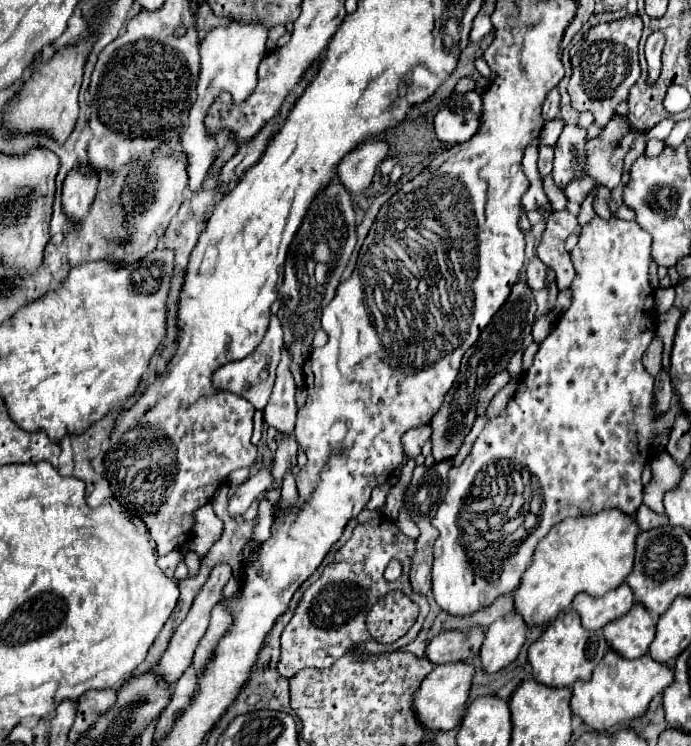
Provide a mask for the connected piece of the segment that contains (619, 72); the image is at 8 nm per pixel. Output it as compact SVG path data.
M626 16L616 22L598 24L582 34L582 38L570 48L572 62L572 78L568 84L568 94L572 98L572 106L578 112L592 112L596 118L596 126L604 128L608 120L614 116L618 102L628 98L628 90L640 78L638 64L638 42L642 36L642 20L640 16Z

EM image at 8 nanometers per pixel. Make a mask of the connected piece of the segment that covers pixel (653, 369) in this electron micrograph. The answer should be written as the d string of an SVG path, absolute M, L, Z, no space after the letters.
M658 336L652 340L652 344L648 346L648 350L644 352L642 360L644 360L644 368L652 376L656 376L660 372L660 368L662 368L662 364L660 364L660 360L662 360L662 340Z

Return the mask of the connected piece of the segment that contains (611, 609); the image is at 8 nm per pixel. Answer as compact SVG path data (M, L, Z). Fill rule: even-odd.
M620 584L616 590L608 592L608 596L594 598L590 594L578 594L572 602L572 608L580 614L582 626L588 630L600 630L608 622L618 620L628 614L634 606L634 594L628 584Z

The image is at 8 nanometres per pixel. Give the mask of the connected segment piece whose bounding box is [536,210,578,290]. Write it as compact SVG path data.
M568 210L554 212L548 218L546 230L536 248L538 258L556 272L556 282L560 290L568 288L574 280L574 266L572 266L570 254L564 248L564 244L570 232L574 232L576 228L578 228L578 220L574 214L570 214Z

